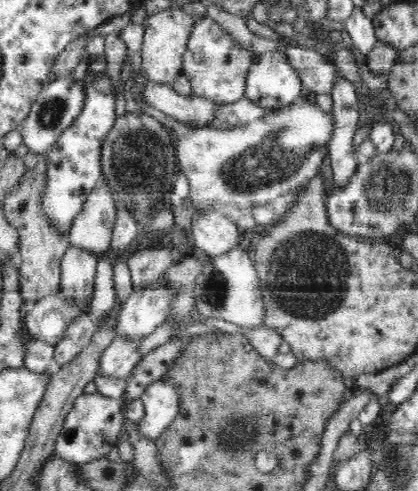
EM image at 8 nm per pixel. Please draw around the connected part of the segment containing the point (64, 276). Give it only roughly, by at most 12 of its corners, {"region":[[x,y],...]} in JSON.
{"region":[[65,252],[59,289],[67,300],[92,296],[99,256]]}

